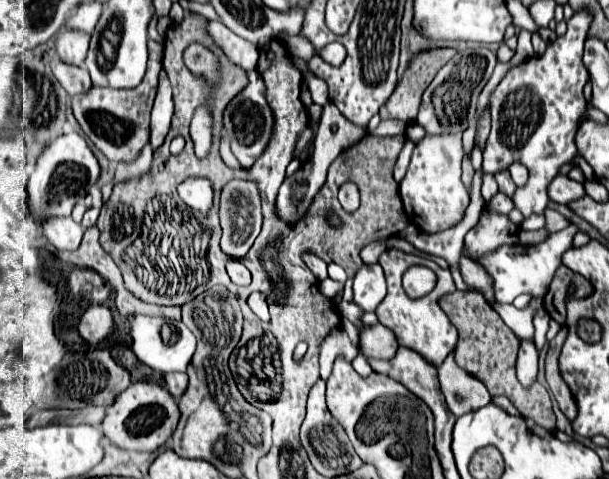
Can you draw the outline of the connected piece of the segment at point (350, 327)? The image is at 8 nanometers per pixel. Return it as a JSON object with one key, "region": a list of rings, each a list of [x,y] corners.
{"region":[[[341,318],[341,328],[345,330],[353,345],[359,350],[360,329],[347,320],[347,318]]]}

